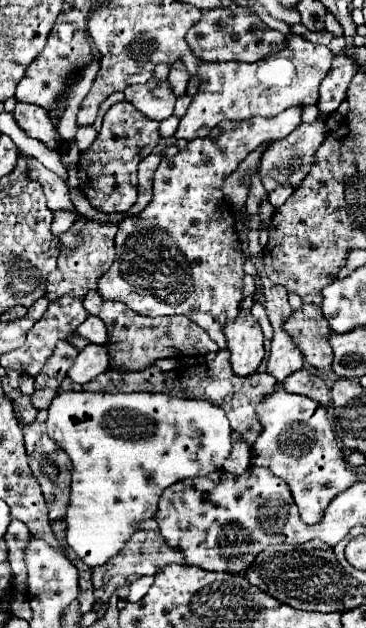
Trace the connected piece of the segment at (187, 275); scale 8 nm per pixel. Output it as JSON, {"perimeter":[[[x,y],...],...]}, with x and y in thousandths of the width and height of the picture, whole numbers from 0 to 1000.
{"perimeter":[[[795,169],[746,188],[680,188],[664,194],[615,191],[604,201],[593,201],[593,207],[582,207],[582,223],[533,220],[484,248],[440,255],[418,277],[413,322],[391,338],[347,344],[325,357],[314,376],[314,417],[270,443],[265,465],[287,478],[331,478],[358,494],[396,503],[505,500],[555,525],[587,525],[587,535],[577,533],[577,538],[598,557],[615,557],[609,551],[620,551],[620,545],[604,522],[615,513],[642,510],[653,500],[648,481],[658,481],[664,401],[653,376],[637,363],[631,328],[620,331],[620,322],[604,309],[604,283],[615,283],[626,271],[642,271],[648,261],[724,223],[768,223],[790,217],[806,204],[822,201],[822,182],[828,169]]]}

